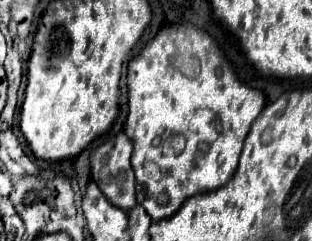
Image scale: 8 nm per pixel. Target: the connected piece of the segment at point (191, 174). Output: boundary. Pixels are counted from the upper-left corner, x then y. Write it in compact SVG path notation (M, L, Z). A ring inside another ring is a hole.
M170 25L128 63L128 117L126 135L132 141L132 169L136 173L136 201L146 209L152 221L172 217L180 205L204 189L222 187L236 171L242 143L252 121L266 105L258 89L240 83L230 61L216 41L192 25Z

